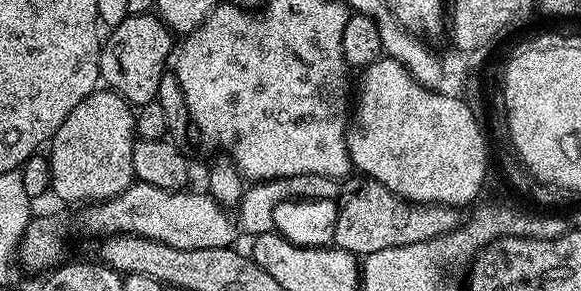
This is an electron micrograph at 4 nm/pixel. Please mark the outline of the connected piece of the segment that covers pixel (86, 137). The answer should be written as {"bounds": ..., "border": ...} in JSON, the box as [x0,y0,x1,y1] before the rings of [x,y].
{"bounds":[48,90,135,206],"border":[[[95,90],[56,130],[48,142],[50,192],[66,204],[89,206],[111,200],[135,183],[132,150],[135,109],[118,92]]]}

